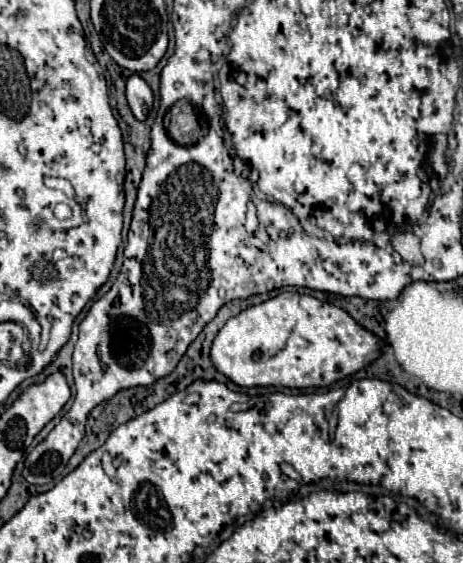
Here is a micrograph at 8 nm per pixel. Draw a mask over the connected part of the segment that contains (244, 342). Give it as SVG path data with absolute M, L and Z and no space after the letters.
M279 292L277 296L255 304L233 316L215 336L211 360L215 368L237 386L275 386L275 388L321 388L355 374L381 356L381 338L365 330L353 316L329 302L297 292Z

